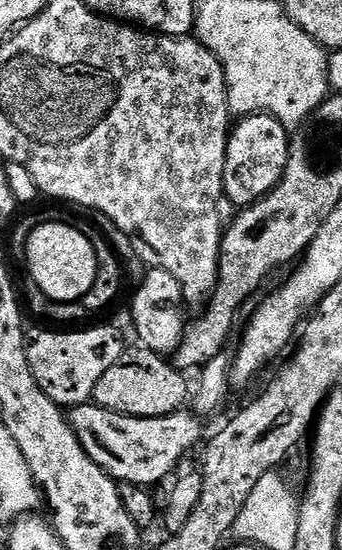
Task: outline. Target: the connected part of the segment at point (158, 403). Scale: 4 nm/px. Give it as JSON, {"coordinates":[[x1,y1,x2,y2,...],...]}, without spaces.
{"coordinates":[[124,350,122,357,105,369,105,377,95,386,93,402,98,407,129,417,165,417,180,410,189,399,186,393,188,376,162,354,138,350]]}

